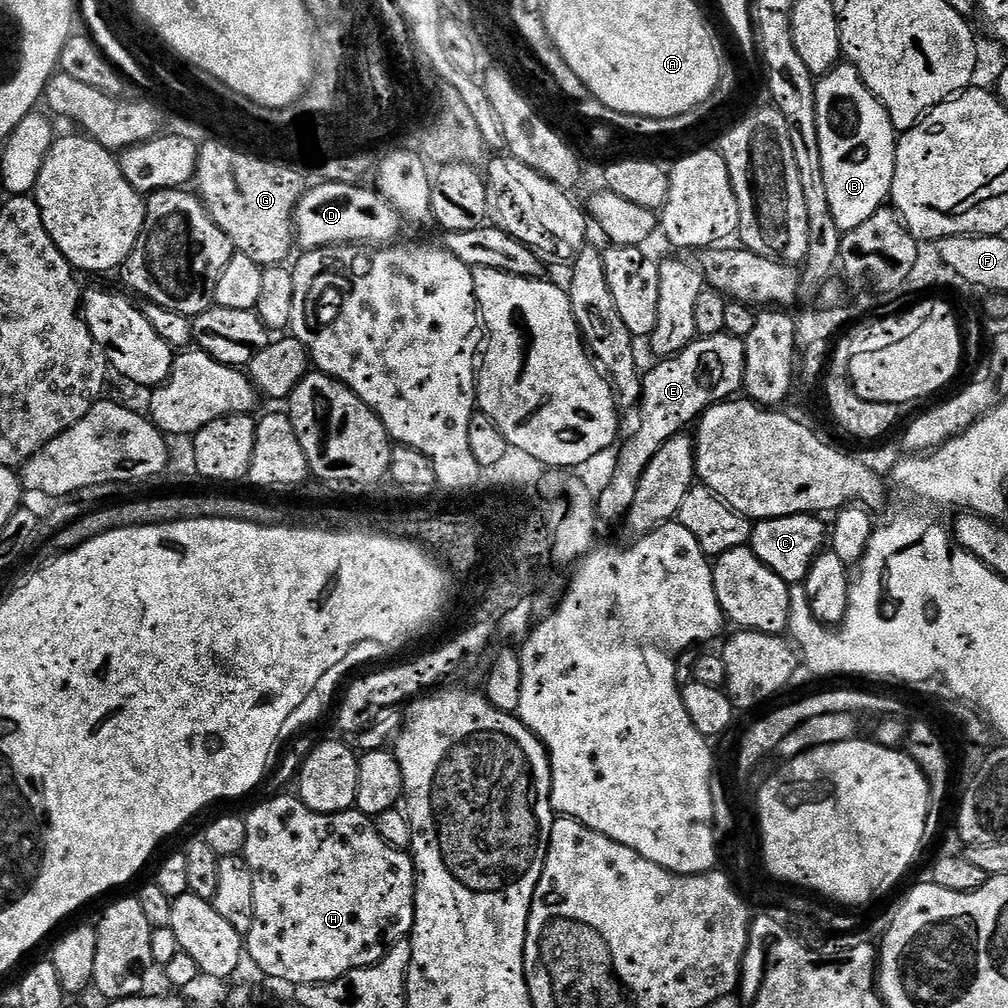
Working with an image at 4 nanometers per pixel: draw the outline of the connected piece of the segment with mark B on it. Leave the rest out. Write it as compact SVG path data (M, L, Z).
M847 62L836 65L832 71L816 80L816 113L818 114L818 142L822 150L822 174L826 174L826 195L830 198L830 214L838 222L841 233L862 226L889 203L894 182L894 162L898 133L890 122L888 111L874 98L874 94L862 82L858 70Z

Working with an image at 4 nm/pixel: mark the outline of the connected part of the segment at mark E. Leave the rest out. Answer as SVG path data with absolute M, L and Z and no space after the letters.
M721 334L701 336L692 341L686 350L673 356L665 356L655 361L649 372L643 373L642 394L635 409L627 413L622 424L622 439L619 441L620 453L612 468L608 485L597 495L594 507L597 517L608 524L616 524L625 519L634 506L634 494L638 494L638 482L646 474L646 466L670 442L670 438L681 435L688 423L699 421L708 408L733 399L743 389L746 354L744 341Z

